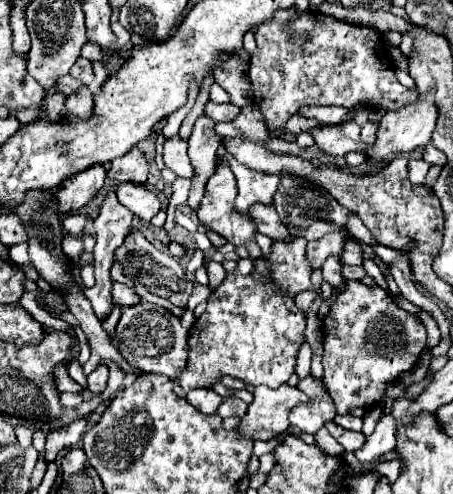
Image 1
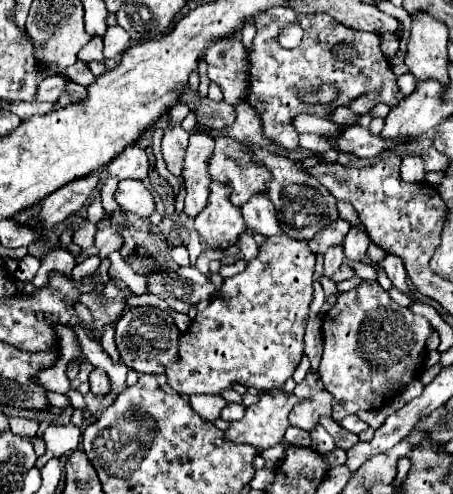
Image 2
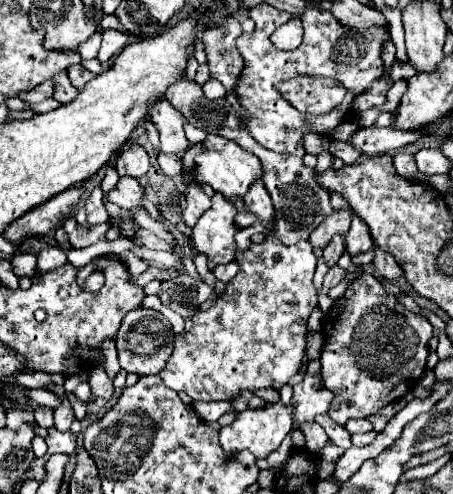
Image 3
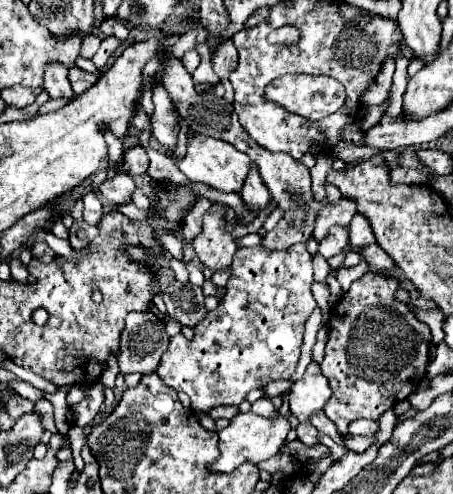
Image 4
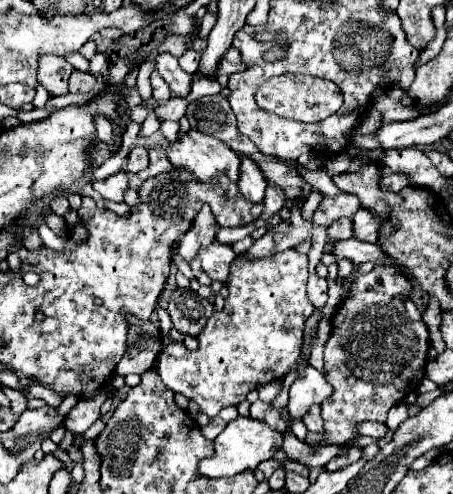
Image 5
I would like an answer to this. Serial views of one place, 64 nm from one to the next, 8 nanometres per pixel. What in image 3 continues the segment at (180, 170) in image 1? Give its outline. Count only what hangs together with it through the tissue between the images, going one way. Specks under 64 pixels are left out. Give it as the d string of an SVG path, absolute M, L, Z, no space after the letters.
M160 100L156 108L152 108L152 122L160 132L160 152L164 154L182 154L188 148L188 138L184 134L184 116L168 104L168 100Z

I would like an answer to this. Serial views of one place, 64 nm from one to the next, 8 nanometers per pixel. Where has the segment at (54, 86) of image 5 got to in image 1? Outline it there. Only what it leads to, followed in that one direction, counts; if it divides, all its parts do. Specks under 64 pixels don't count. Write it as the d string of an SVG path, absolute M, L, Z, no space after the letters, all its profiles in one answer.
M86 86L80 88L76 94L66 98L66 110L72 112L74 116L82 118L82 120L90 120L92 118L92 114L94 114L92 108L94 108L94 96Z

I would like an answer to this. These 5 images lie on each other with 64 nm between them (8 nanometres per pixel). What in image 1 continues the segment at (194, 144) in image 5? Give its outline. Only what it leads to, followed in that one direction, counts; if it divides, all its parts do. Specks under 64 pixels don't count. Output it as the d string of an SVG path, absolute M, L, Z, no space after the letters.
M224 146L218 148L218 156L224 156L230 162L230 168L236 176L236 186L238 186L236 208L240 214L250 218L250 206L274 204L274 194L278 192L280 176L264 176L262 172L252 172L250 168L244 168L244 164L240 164L236 158L224 152Z

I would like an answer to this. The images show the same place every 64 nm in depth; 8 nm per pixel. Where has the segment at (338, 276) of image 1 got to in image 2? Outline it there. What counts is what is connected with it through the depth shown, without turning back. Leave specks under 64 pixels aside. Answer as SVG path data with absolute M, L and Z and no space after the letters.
M336 246L336 248L330 248L326 254L324 254L324 276L332 276L340 264L344 262L344 252L342 252L342 246Z

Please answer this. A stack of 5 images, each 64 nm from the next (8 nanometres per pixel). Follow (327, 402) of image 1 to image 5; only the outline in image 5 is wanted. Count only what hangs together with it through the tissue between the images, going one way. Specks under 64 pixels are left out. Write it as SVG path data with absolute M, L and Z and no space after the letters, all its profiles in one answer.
M308 364L290 386L290 400L286 408L292 418L302 420L314 404L322 404L330 394L332 386L326 382L324 374Z

